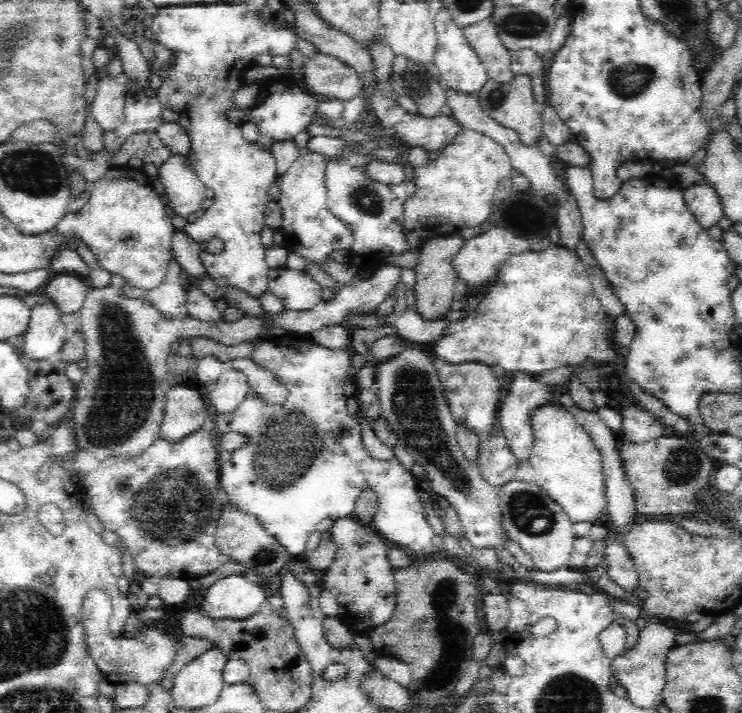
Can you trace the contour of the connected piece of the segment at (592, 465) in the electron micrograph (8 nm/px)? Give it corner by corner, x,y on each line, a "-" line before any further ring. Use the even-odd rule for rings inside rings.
548,404
540,410
532,410
530,418
534,448
530,456
530,466
522,474
522,478
530,484
536,484
556,504
560,504
572,524
604,522
604,514
608,508
606,478
600,452
596,450
596,444
592,444
592,436
588,436
578,418
560,404

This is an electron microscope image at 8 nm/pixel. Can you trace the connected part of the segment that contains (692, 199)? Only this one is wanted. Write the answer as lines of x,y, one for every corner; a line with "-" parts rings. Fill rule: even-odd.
706,180
686,188
684,190
684,198
686,198
688,210
696,216
700,226
706,228
706,232
712,226
718,226
718,220
722,216
726,216
716,188
712,184
708,184

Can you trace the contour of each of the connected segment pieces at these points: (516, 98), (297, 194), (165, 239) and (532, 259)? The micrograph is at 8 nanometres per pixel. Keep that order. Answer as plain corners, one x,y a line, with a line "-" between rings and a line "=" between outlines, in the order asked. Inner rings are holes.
516,76
508,84
488,80
484,84
482,92
478,94
478,100
480,100
482,112
488,114
490,118
494,118
500,126
516,130
524,146
536,146
540,142
544,124
542,124
542,116
540,116
542,114
540,106
534,100
534,88
532,88
532,78
530,76
=
308,152
304,154
304,158
298,158
292,168
282,176
282,190
280,190
280,198
278,204
282,208
282,234
284,234
284,248
304,256
306,260
314,260
324,268
324,260
326,256
334,250
334,248
348,248
352,250
354,246
354,236
352,230
346,226
346,222
340,222
338,218
334,218
334,214
330,214
328,206
326,206
326,162
328,156
324,154
316,154
316,152
=
130,166
110,168
104,178
92,184
88,204
82,212
64,214
54,230
64,236
80,238
104,270
126,278
130,286
140,290
158,288
174,260
172,238
176,230
172,228
172,212
160,200
160,194
154,190
144,170
=
552,246
542,252
526,252
504,262
496,284
480,306
460,322
450,322
440,342
430,348
438,364
460,366
468,362
500,366
504,372
542,374
560,366
580,368
584,360
616,362
610,348
608,312
596,298
592,274
584,262

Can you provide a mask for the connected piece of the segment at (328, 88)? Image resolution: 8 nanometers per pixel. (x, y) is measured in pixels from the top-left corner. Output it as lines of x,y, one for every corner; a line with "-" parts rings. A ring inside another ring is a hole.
314,54
314,58
304,66
304,80
308,84
308,92
322,100
332,98
350,102
366,90
358,72
328,54

